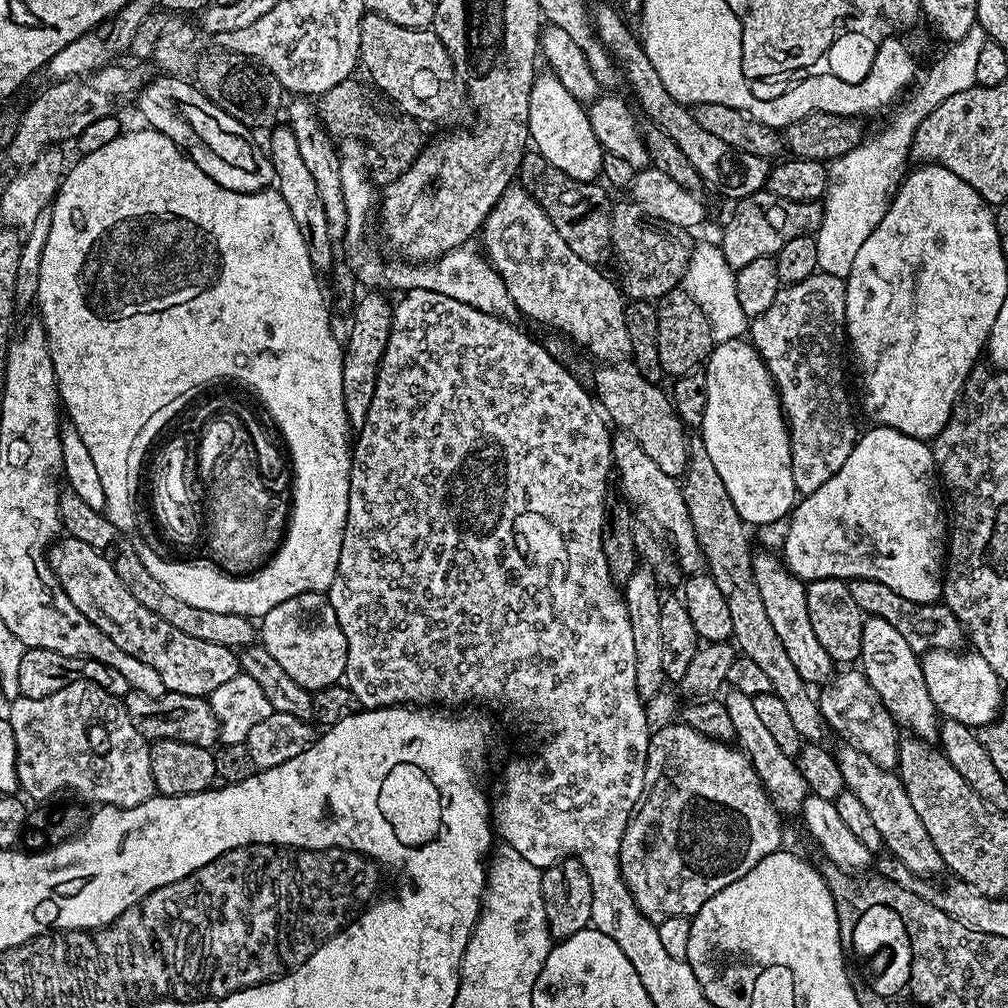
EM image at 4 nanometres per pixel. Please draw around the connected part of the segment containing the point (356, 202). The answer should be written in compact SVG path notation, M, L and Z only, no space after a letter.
M345 140L343 143L339 145L340 150L340 173L342 174L342 190L344 191L344 201L346 202L346 226L348 227L348 231L346 233L346 244L349 244L350 247L352 247L353 256L350 257L350 263L355 271L356 279L359 281L361 285L365 289L368 290L389 290L388 288L397 288L397 293L403 294L405 292L409 292L410 290L434 290L434 294L446 294L446 298L454 298L458 302L466 302L466 306L474 306L478 310L482 310L486 314L490 314L491 316L498 316L501 318L512 318L517 315L516 310L516 304L512 299L510 298L510 294L506 290L506 282L502 282L502 278L499 274L496 273L495 268L492 267L491 263L479 251L478 253L475 252L474 249L472 249L472 246L465 246L463 248L455 248L454 250L450 250L448 253L446 253L445 256L438 257L437 260L429 260L427 262L396 262L400 264L387 264L386 261L383 260L380 256L375 256L374 253L371 252L370 249L368 249L368 240L366 237L364 237L364 231L368 228L368 223L373 223L374 220L374 209L377 207L378 204L378 192L376 189L376 192L374 189L372 189L372 180L370 177L368 177L368 156L370 160L370 152L365 145L361 144L358 140Z

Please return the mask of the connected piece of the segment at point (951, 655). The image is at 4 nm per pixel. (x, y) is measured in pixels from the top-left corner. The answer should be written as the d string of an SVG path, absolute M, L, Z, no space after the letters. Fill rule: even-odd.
M933 650L923 653L920 665L926 678L926 690L930 690L930 698L934 698L934 706L941 717L979 730L991 724L999 713L1005 699L1000 689L1002 681L994 670L990 670L986 658L974 650L968 650L965 656L962 653L960 650Z

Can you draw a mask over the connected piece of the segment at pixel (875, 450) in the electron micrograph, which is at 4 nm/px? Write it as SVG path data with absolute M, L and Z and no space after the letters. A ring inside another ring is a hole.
M872 426L868 433L861 435L856 441L856 445L850 450L850 458L842 465L842 470L830 478L830 482L818 486L818 490L807 493L797 503L790 513L792 525L788 528L788 537L784 540L784 552L782 559L784 565L788 567L792 575L805 582L821 580L822 578L834 578L835 580L873 580L882 582L894 590L902 598L910 598L910 602L915 604L934 604L941 599L944 590L944 570L946 567L946 512L940 509L940 500L936 497L936 484L938 473L936 471L936 459L931 447L925 441L902 434L896 428L882 428Z

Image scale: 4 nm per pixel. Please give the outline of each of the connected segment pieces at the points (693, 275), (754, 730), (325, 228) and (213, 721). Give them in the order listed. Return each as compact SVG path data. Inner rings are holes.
M697 243L692 249L692 257L686 266L686 274L682 281L682 287L690 298L706 314L710 322L710 334L716 344L741 339L749 331L750 317L746 310L738 302L738 286L734 269L726 262L724 252L719 243Z
M728 688L723 693L722 699L726 706L726 714L730 714L730 722L734 722L735 743L748 756L748 760L754 766L758 778L767 788L768 795L785 813L787 813L786 811L799 813L804 807L804 800L810 793L806 786L806 778L802 778L795 759L785 754L775 744L774 737L767 732L766 726L754 710L754 702L751 696L742 694L733 688Z
M276 126L271 129L272 137L266 144L266 152L272 161L272 169L276 172L275 191L282 194L294 222L298 226L298 234L302 234L302 242L306 242L306 254L310 254L310 262L317 273L331 273L337 259L334 242L330 238L330 222L326 222L326 209L322 206L322 198L318 194L318 185L310 175L302 154L298 154L298 138L288 126Z
M135 690L122 698L124 709L145 740L177 740L194 746L215 749L220 744L220 727L211 703L205 697L178 694L165 690L160 696L142 694Z

